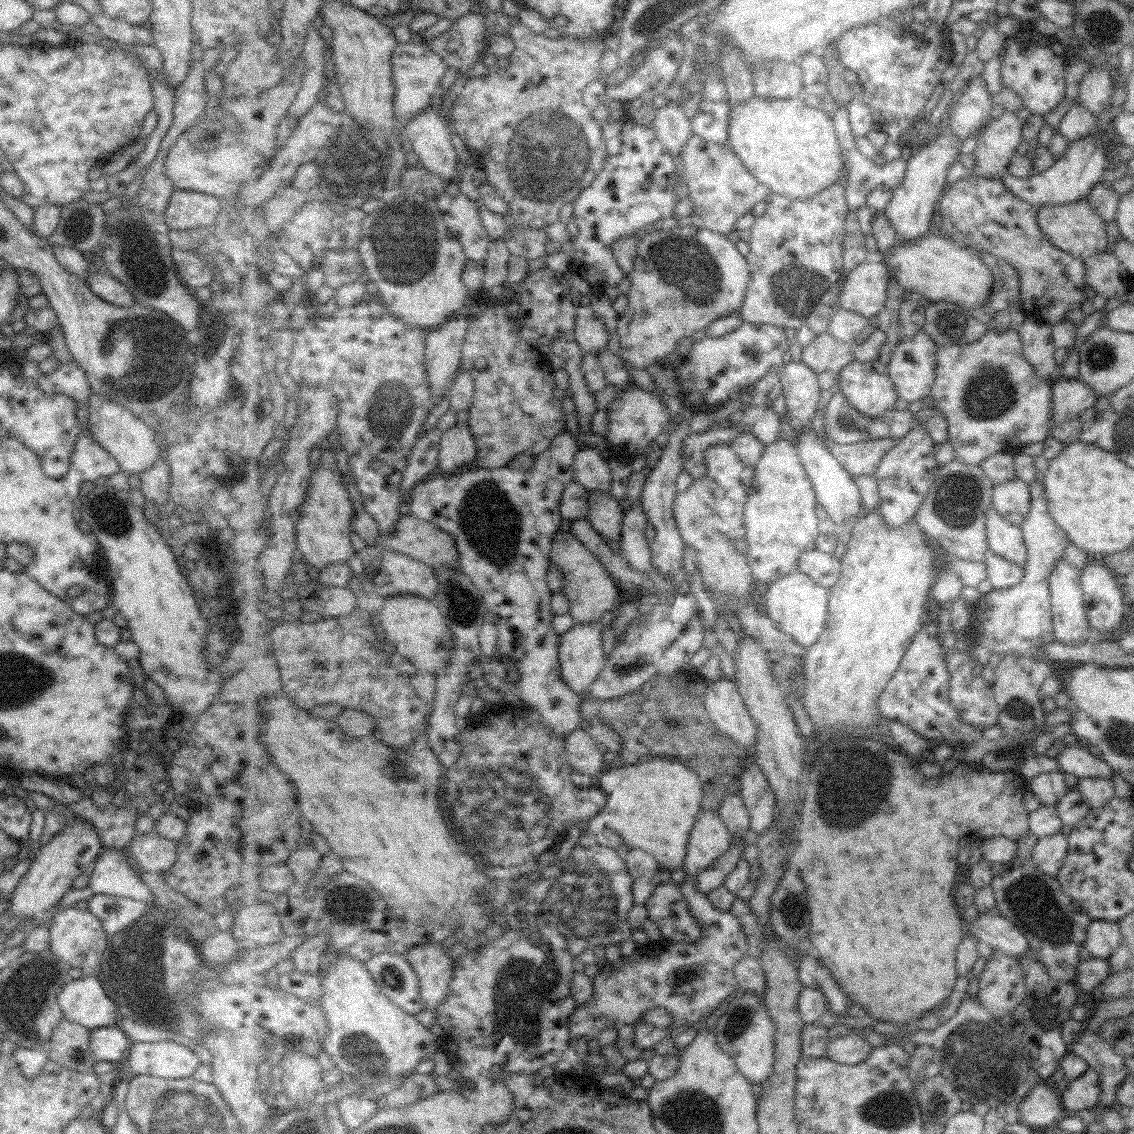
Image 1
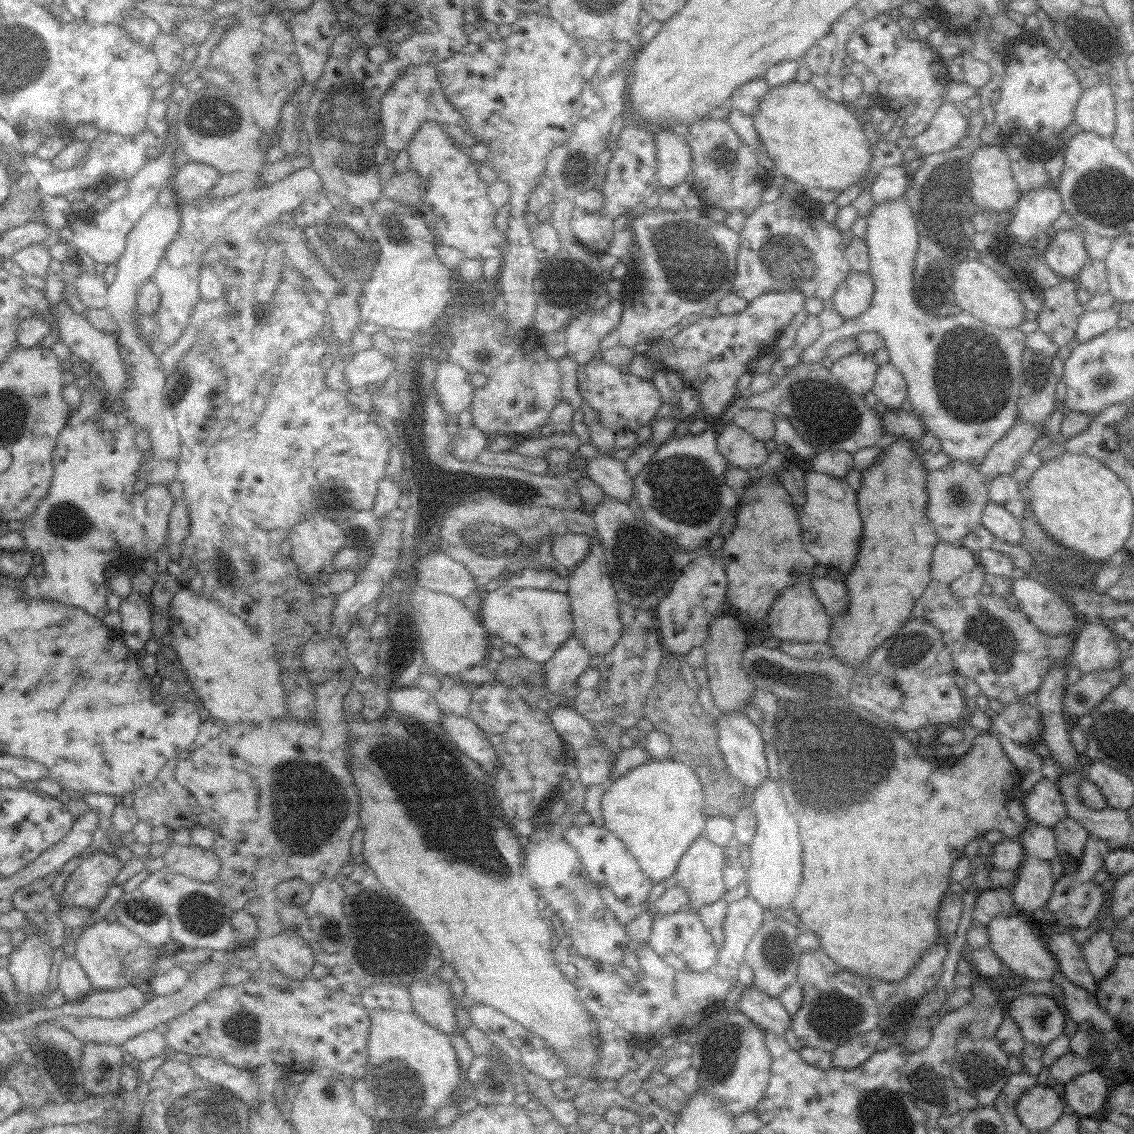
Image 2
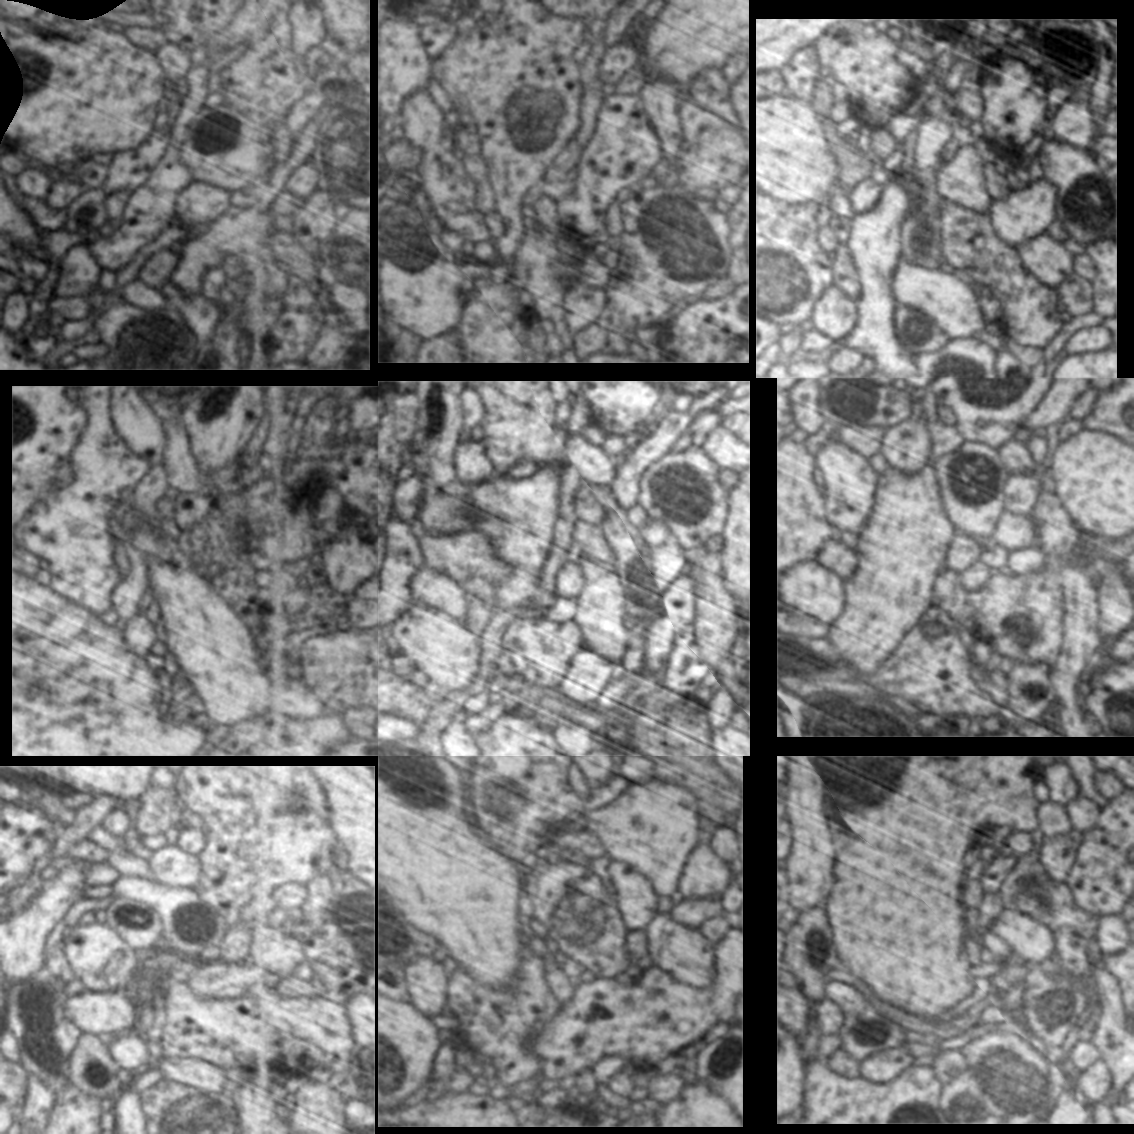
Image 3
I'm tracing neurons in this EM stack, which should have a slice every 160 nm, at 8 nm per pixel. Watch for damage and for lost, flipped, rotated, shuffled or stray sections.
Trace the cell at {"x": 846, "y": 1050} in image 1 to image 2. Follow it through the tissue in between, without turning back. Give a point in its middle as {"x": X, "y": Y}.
{"x": 855, "y": 1053}

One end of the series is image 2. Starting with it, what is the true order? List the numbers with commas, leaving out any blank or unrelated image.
2, 3, 1

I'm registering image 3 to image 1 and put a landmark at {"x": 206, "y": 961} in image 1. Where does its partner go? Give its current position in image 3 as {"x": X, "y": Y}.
{"x": 217, "y": 971}

